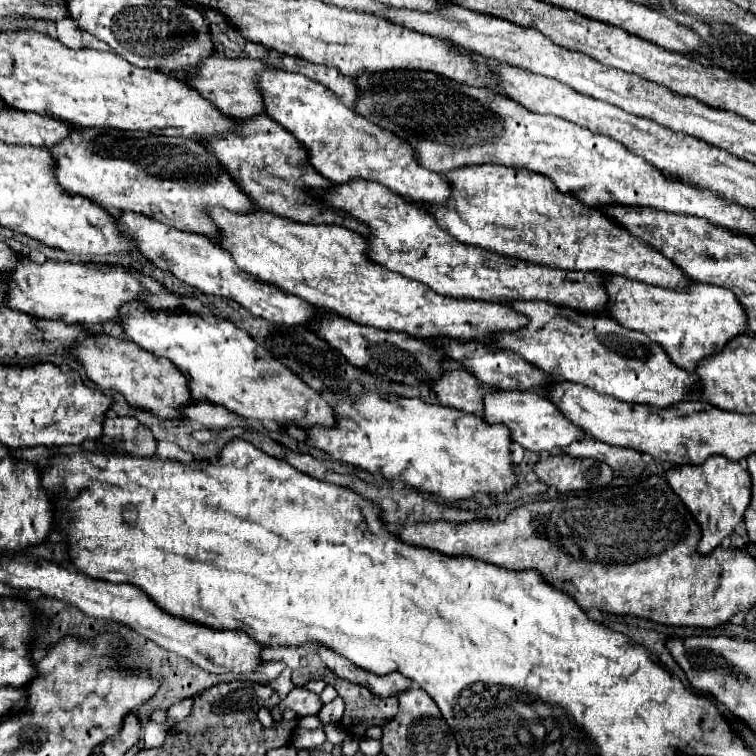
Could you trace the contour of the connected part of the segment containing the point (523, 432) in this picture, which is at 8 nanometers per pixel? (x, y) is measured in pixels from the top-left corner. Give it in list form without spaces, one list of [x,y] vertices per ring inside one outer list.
[[[496,391],[492,395],[486,395],[484,419],[488,423],[506,425],[512,433],[512,441],[536,453],[556,453],[558,449],[564,449],[570,443],[586,437],[580,427],[574,427],[574,423],[568,423],[568,419],[564,419],[564,413],[556,405],[552,405],[552,401],[544,399],[544,395],[536,391]]]

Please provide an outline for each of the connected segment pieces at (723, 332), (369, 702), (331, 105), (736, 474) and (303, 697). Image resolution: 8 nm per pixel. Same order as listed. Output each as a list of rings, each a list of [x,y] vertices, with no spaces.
[[[618,275],[608,277],[604,285],[610,295],[608,315],[622,327],[642,331],[652,341],[660,343],[672,363],[688,373],[694,373],[702,359],[716,355],[728,341],[732,341],[736,335],[746,333],[748,329],[748,319],[742,303],[732,291],[716,285],[694,283],[686,293],[680,293]]]
[[[336,679],[334,687],[346,703],[342,727],[352,737],[362,739],[368,727],[384,725],[398,711],[396,697],[380,699],[378,695],[372,695],[372,691],[368,691],[366,687],[360,687],[360,685],[344,681],[344,679]]]
[[[280,69],[260,75],[258,87],[264,95],[268,117],[272,117],[276,123],[282,123],[286,131],[290,131],[308,147],[310,163],[332,183],[340,185],[362,177],[366,181],[382,183],[398,195],[418,203],[448,203],[452,183],[448,183],[446,175],[420,167],[410,143],[404,143],[404,139],[392,135],[392,131],[384,131],[382,127],[368,123],[368,119],[362,115],[356,115],[354,109],[348,109],[340,97],[322,83]]]
[[[714,455],[708,457],[702,465],[670,467],[666,471],[666,479],[688,511],[692,511],[692,517],[696,517],[696,523],[702,529],[698,553],[708,555],[714,551],[720,541],[732,535],[734,527],[744,519],[744,511],[750,503],[750,473],[740,463],[732,463],[726,457]]]
[[[294,687],[294,689],[282,699],[282,703],[280,703],[280,709],[282,709],[282,711],[290,709],[290,711],[302,715],[302,717],[306,717],[306,715],[316,715],[316,713],[320,711],[320,707],[322,707],[320,697],[318,697],[314,691],[306,689],[306,687]]]

